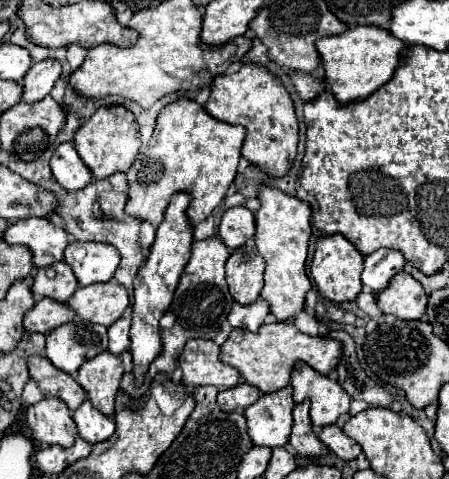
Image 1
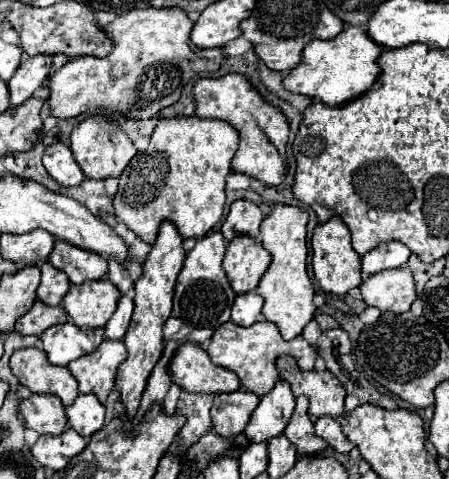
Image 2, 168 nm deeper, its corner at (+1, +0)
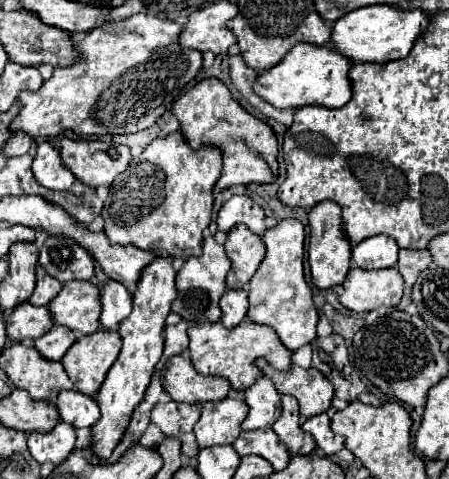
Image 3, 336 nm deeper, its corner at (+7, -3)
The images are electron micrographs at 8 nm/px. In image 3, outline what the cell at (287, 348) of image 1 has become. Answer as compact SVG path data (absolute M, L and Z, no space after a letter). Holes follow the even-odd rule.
M243 319L237 327L227 329L223 323L203 323L189 329L189 349L191 361L201 375L221 375L229 379L235 391L245 391L251 387L259 377L263 377L261 369L257 369L255 359L265 357L275 369L287 371L291 367L291 355L283 343L277 339L277 333L271 327L253 323Z

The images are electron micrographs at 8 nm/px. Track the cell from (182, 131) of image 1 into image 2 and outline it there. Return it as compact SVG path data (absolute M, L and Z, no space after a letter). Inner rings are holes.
M191 116L191 118L161 118L159 124L157 124L157 128L155 128L155 132L153 132L153 136L151 136L151 142L149 142L147 150L145 150L145 152L139 152L139 154L131 160L131 164L127 164L127 168L123 170L123 174L121 174L121 178L119 178L119 190L117 190L117 194L113 196L113 208L115 208L117 220L121 220L131 232L135 232L135 234L137 234L143 242L147 242L147 244L155 244L159 226L161 226L165 220L171 222L171 224L179 230L179 234L181 234L183 238L201 238L201 236L205 236L205 234L221 220L221 214L223 214L223 204L225 204L225 176L231 172L231 158L233 158L233 154L235 154L235 150L237 150L237 144L239 144L237 138L239 138L237 130L235 130L231 124L221 122L221 120L203 120L203 118L197 118L197 116Z

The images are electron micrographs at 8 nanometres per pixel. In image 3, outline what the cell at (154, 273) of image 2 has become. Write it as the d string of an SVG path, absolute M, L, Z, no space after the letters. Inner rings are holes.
M157 257L145 271L141 273L141 283L137 283L137 289L133 293L133 311L131 315L119 325L119 335L123 339L123 349L113 363L113 367L107 373L107 379L103 381L99 393L97 393L97 403L101 409L101 419L97 425L93 425L93 453L101 459L109 457L119 439L123 437L133 409L139 405L143 399L143 393L151 381L153 369L157 361L163 355L163 329L165 329L165 319L171 311L171 301L175 299L175 275L177 271L173 269L171 257Z

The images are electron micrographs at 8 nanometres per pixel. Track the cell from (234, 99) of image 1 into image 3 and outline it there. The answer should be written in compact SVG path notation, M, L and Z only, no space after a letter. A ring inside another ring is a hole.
M203 79L185 95L173 103L173 113L181 121L181 131L185 139L197 149L201 143L215 143L223 151L223 171L217 181L219 189L229 189L231 185L251 185L251 183L273 183L277 177L277 137L273 129L245 111L229 93L223 81Z

